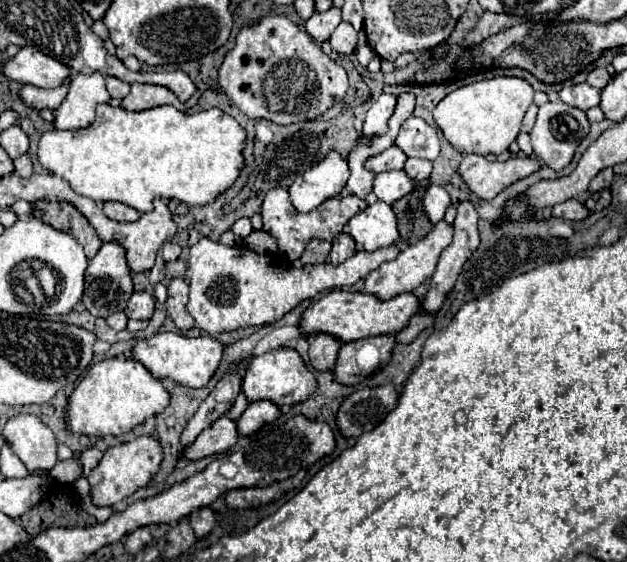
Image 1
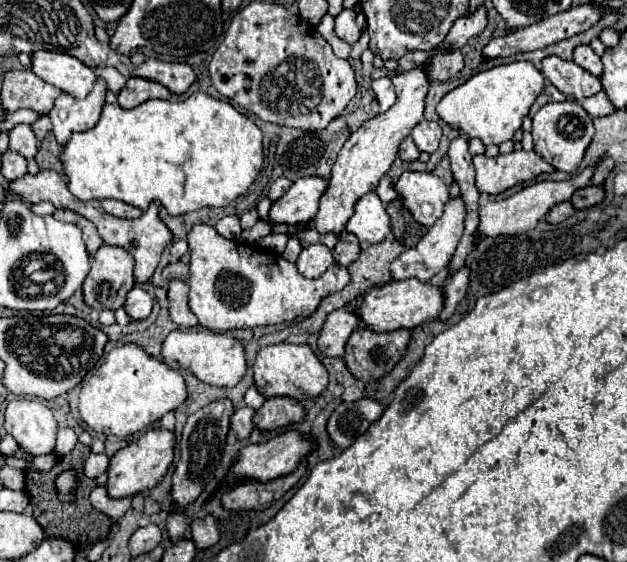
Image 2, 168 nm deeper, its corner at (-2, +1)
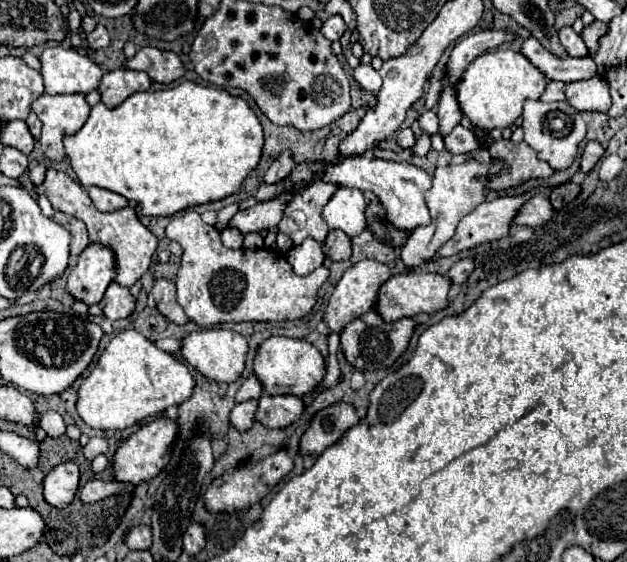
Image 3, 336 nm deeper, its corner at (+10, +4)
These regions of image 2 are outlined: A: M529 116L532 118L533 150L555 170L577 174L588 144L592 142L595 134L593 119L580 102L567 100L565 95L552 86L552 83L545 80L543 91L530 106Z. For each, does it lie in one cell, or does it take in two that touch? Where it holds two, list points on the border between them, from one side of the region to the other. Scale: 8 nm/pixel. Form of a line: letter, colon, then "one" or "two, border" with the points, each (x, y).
A: two, border (567, 100), (548, 102), (532, 117)

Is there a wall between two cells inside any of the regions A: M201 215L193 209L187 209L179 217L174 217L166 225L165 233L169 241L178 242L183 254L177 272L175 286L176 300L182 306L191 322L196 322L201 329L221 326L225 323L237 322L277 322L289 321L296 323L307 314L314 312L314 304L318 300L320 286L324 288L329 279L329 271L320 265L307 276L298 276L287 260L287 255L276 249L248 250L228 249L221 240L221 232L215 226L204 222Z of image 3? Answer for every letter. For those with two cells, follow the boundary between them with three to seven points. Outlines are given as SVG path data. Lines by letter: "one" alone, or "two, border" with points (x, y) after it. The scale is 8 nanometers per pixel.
A: one

